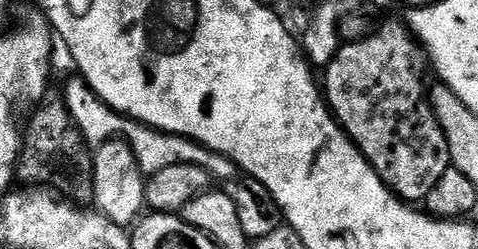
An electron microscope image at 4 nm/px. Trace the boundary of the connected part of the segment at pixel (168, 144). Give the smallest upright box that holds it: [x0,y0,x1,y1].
[62,76,241,184]

